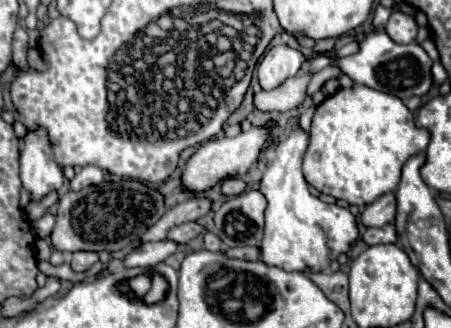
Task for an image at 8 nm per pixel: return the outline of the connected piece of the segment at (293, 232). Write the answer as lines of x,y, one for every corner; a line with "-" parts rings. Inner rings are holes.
296,126
292,134
276,146
274,158
262,176
260,192
266,196
268,208
264,238
260,244
260,260
266,266
278,266
286,272
316,274
328,270
332,260
350,250
358,238
358,228
356,218
348,208
320,202
308,192
308,182
302,174
302,158
306,148
308,134
-
326,232
330,232
330,244

